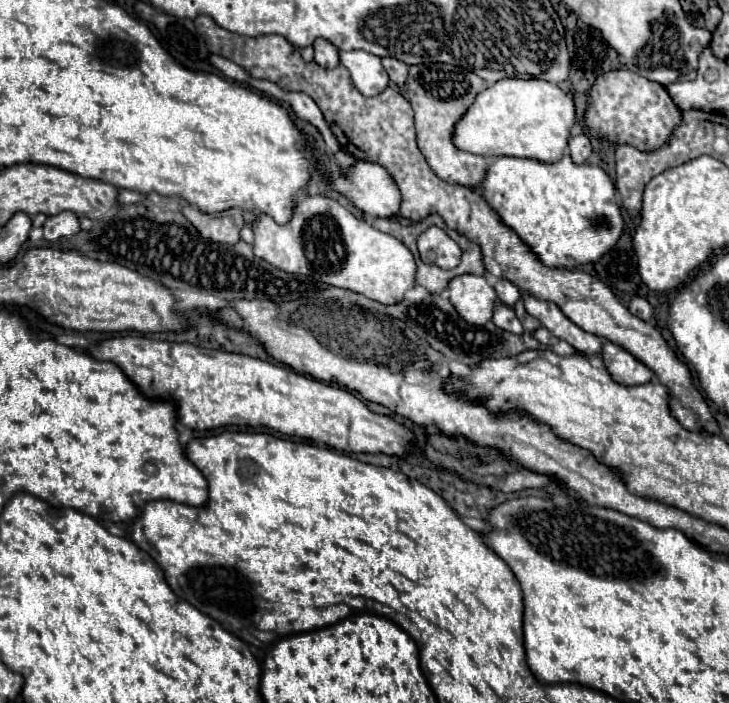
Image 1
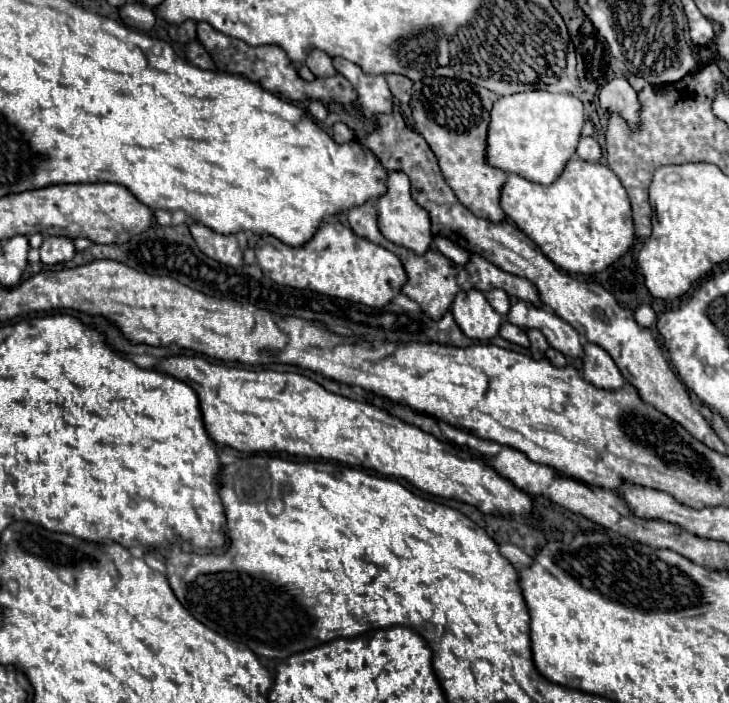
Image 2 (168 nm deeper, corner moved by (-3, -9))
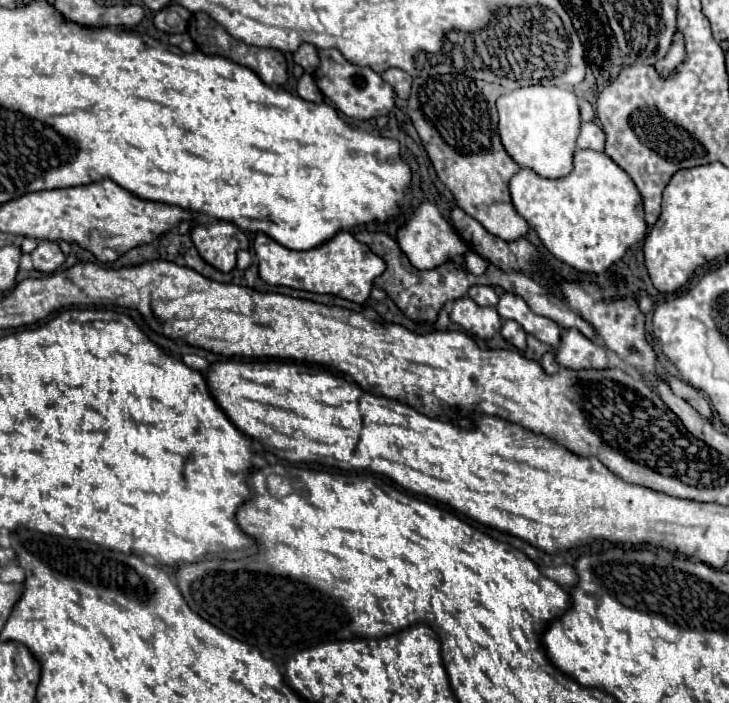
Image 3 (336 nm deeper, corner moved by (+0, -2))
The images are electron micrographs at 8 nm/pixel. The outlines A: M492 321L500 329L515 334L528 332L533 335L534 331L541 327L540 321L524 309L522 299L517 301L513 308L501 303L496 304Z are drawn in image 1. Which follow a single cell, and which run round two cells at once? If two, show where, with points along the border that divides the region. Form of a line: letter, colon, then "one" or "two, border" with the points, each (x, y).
A: two, border (513, 307), (515, 316), (521, 322), (525, 331)

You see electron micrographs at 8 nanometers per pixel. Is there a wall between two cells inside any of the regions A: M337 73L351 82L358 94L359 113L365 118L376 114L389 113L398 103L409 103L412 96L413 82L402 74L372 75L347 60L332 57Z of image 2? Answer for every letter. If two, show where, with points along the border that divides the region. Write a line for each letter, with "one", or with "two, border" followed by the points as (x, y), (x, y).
A: two, border (385, 75), (384, 78), (388, 89), (395, 102)

